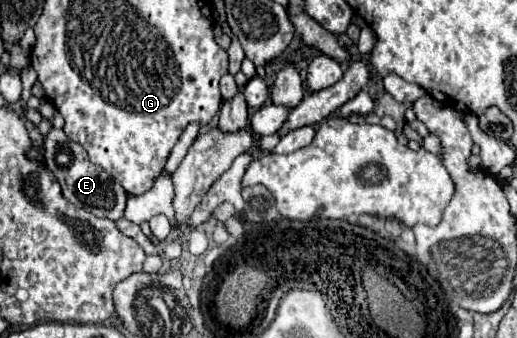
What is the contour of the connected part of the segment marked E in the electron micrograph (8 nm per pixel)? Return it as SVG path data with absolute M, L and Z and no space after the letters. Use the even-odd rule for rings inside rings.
M50 129L50 133L44 139L44 165L54 171L56 179L62 185L62 195L70 199L76 207L82 207L96 217L106 217L106 219L120 219L124 215L126 207L126 191L118 181L114 181L102 167L90 163L86 151L82 145L70 141L64 131L60 129Z

